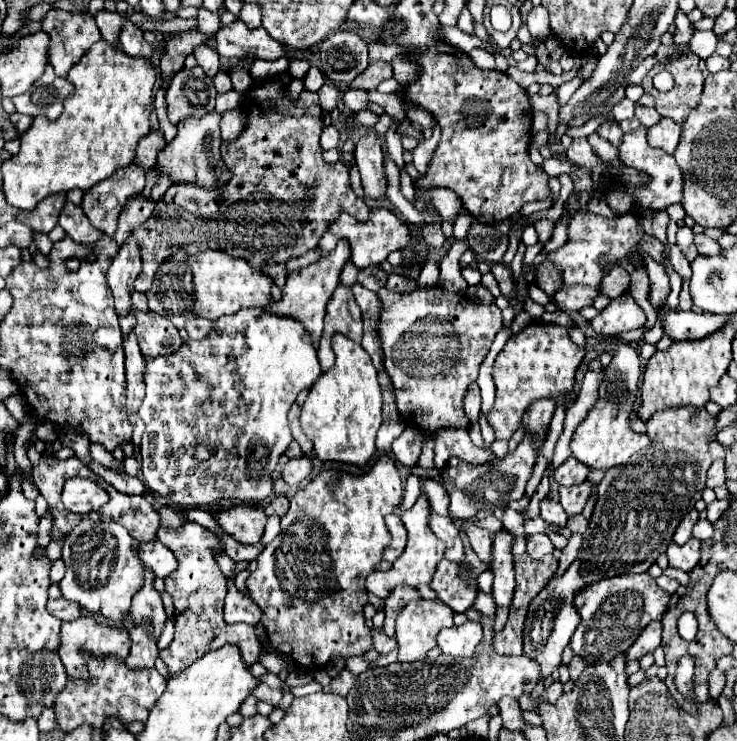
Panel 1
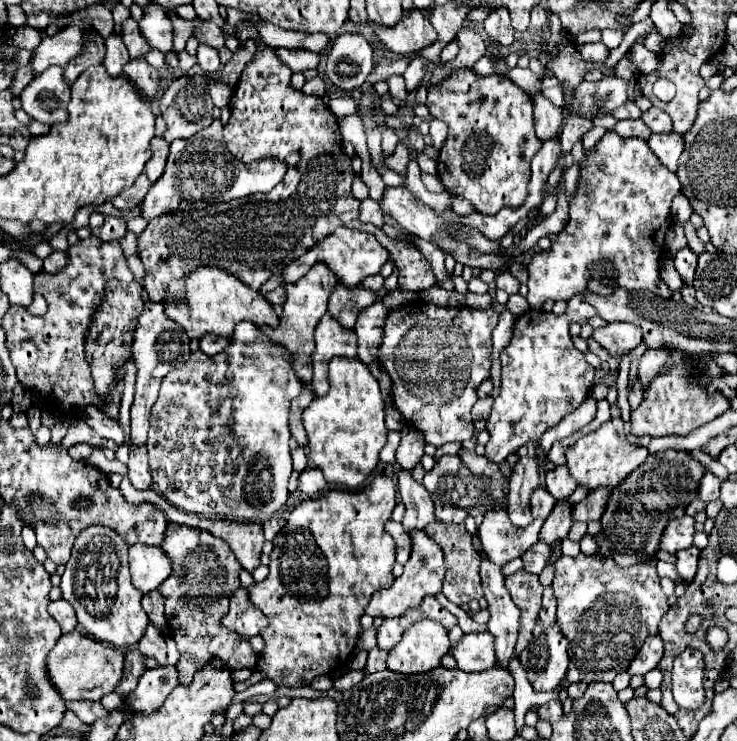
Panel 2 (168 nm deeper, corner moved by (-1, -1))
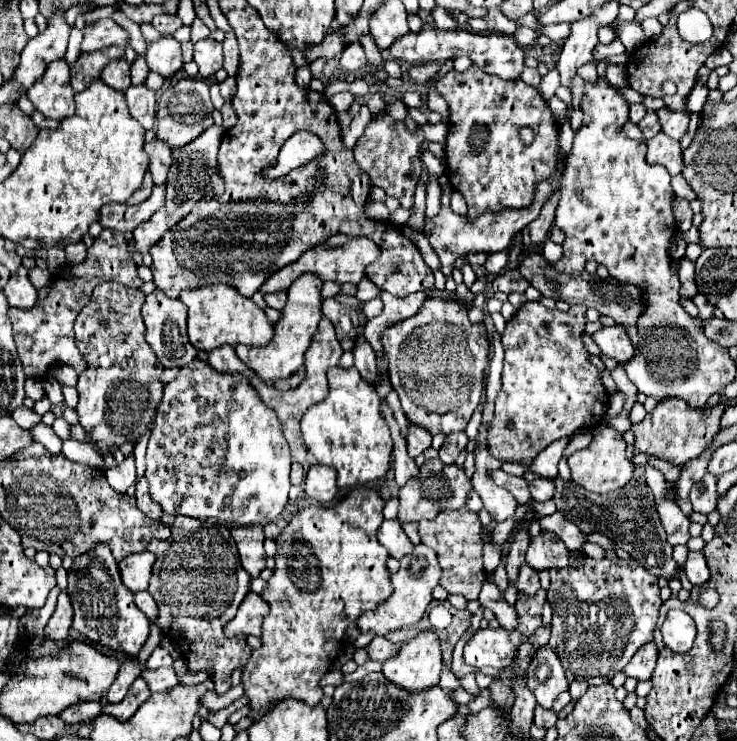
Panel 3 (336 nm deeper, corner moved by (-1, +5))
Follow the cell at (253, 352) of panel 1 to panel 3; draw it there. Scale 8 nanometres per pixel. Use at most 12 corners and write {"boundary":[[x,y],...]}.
{"boundary":[[240,374],[166,384],[146,452],[170,516],[264,526],[290,450]]}

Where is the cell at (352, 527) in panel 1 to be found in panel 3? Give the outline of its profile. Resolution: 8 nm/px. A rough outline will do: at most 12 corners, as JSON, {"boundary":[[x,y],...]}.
{"boundary":[[358,486],[276,538],[250,708],[316,706],[344,630],[390,598]]}

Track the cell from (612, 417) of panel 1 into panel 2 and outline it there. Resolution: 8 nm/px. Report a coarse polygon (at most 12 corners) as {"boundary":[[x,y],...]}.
{"boundary":[[610,418],[566,450],[570,474],[612,488],[646,460]]}

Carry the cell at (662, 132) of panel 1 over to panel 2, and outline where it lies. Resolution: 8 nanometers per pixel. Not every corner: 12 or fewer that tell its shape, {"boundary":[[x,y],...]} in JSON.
{"boundary":[[678,132],[650,134],[648,146],[672,172],[684,148]]}

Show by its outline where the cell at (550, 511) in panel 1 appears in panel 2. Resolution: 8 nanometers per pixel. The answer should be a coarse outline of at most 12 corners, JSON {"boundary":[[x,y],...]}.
{"boundary":[[544,488],[530,496],[532,516],[548,518],[556,500]]}

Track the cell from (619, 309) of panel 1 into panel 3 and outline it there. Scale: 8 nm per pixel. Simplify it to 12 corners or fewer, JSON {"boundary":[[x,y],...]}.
{"boundary":[[602,328],[592,338],[606,356],[628,362],[634,354],[626,330]]}

